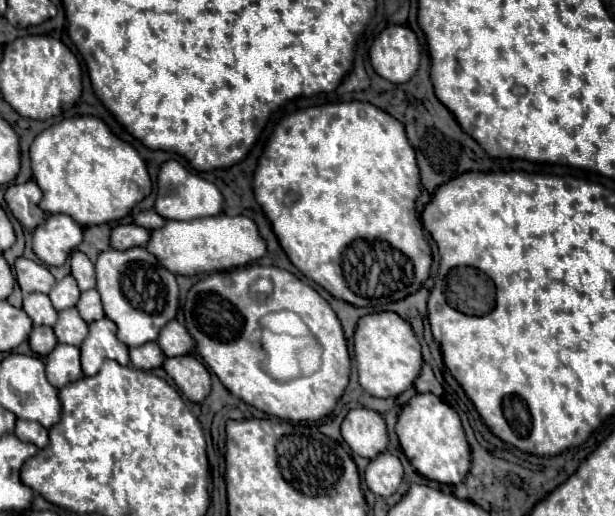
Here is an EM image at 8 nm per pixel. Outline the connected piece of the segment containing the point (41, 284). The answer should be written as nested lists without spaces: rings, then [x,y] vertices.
[[[18,257],[16,259],[16,279],[18,285],[24,293],[32,293],[32,291],[40,291],[40,293],[48,293],[52,289],[52,283],[56,283],[54,275],[48,271],[46,265],[30,261],[26,257]]]

